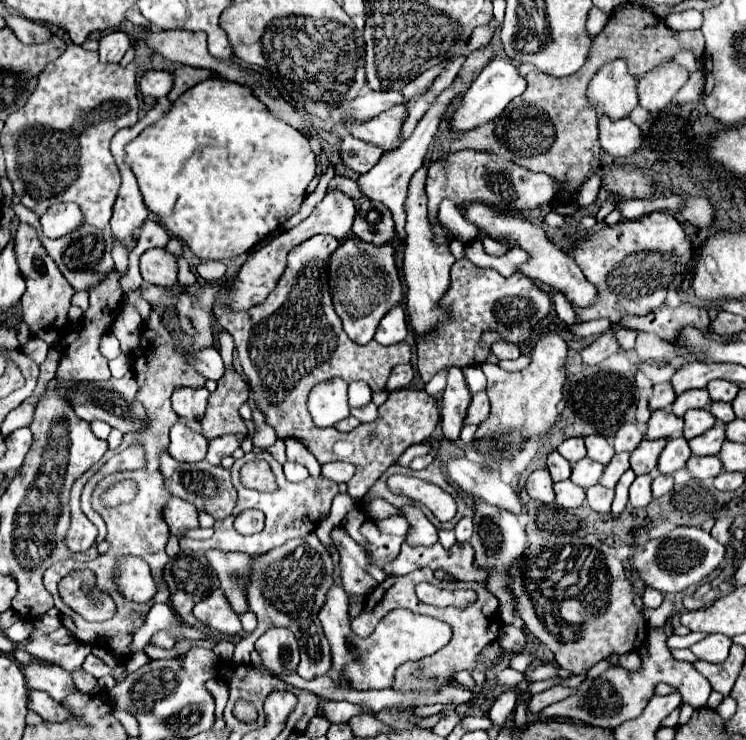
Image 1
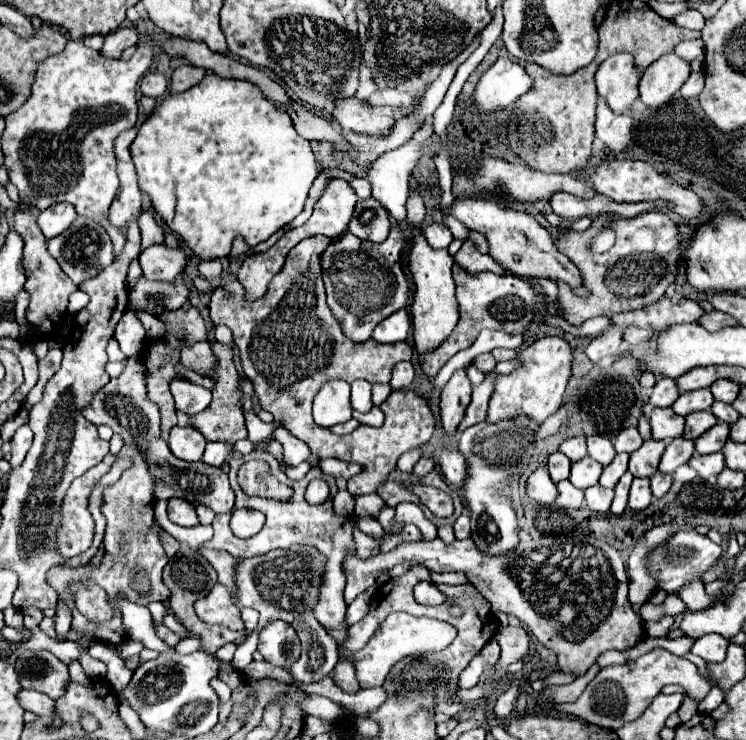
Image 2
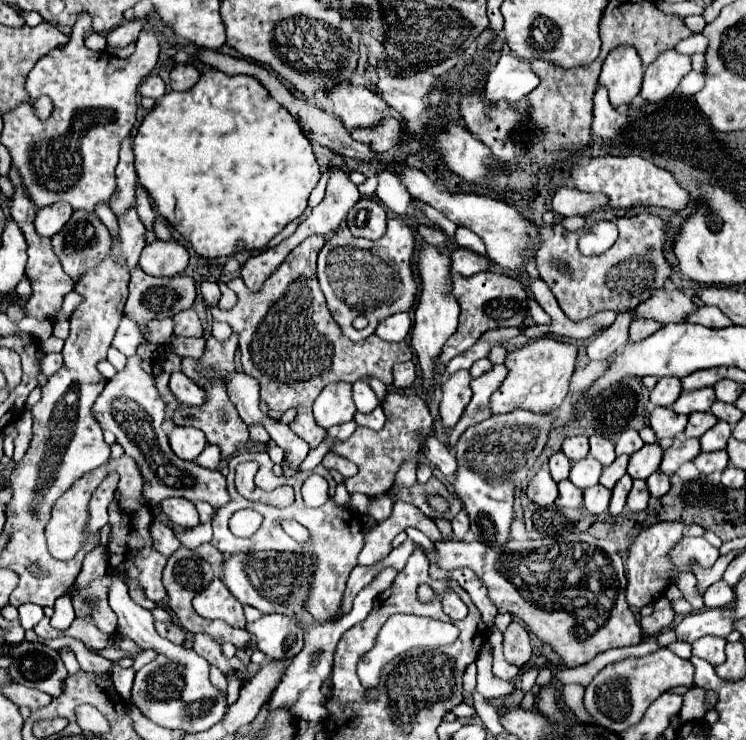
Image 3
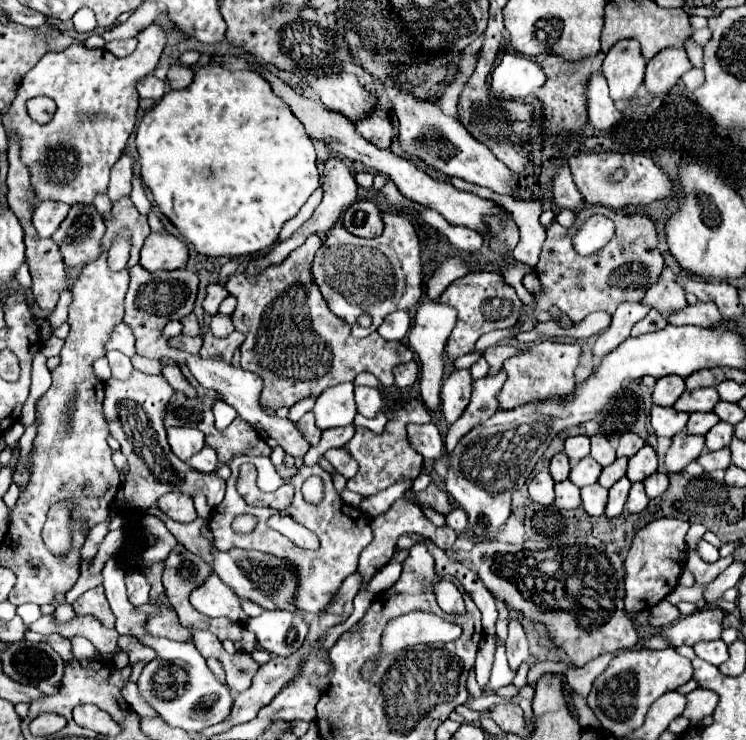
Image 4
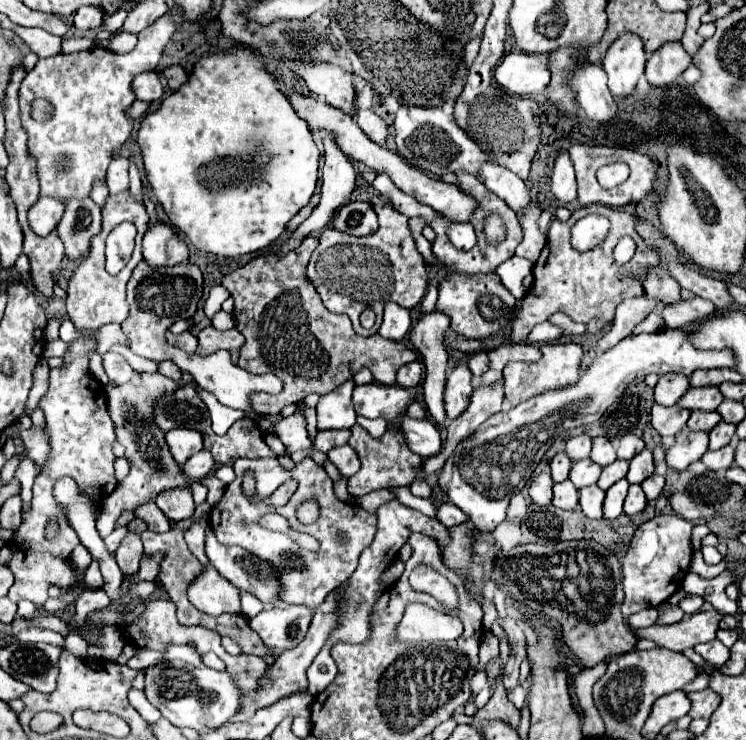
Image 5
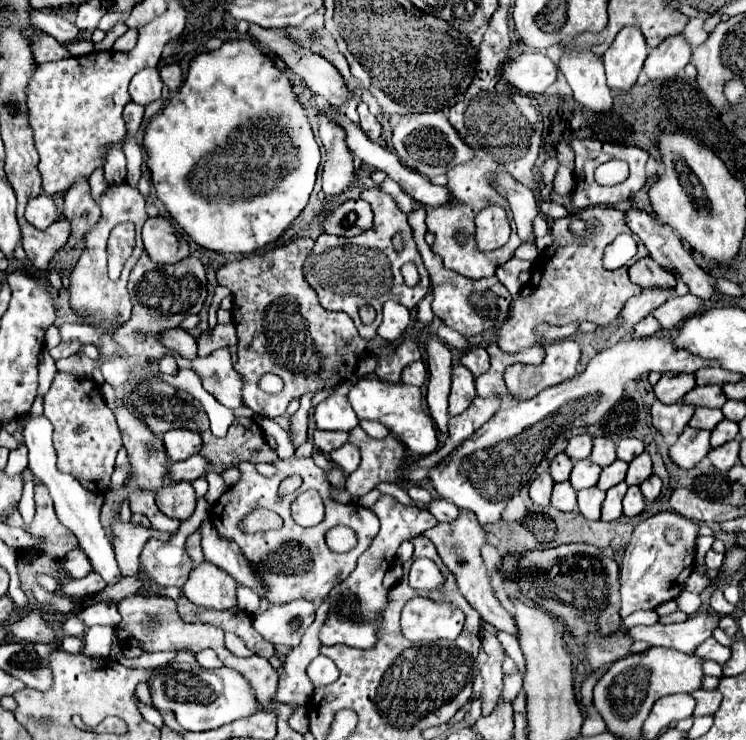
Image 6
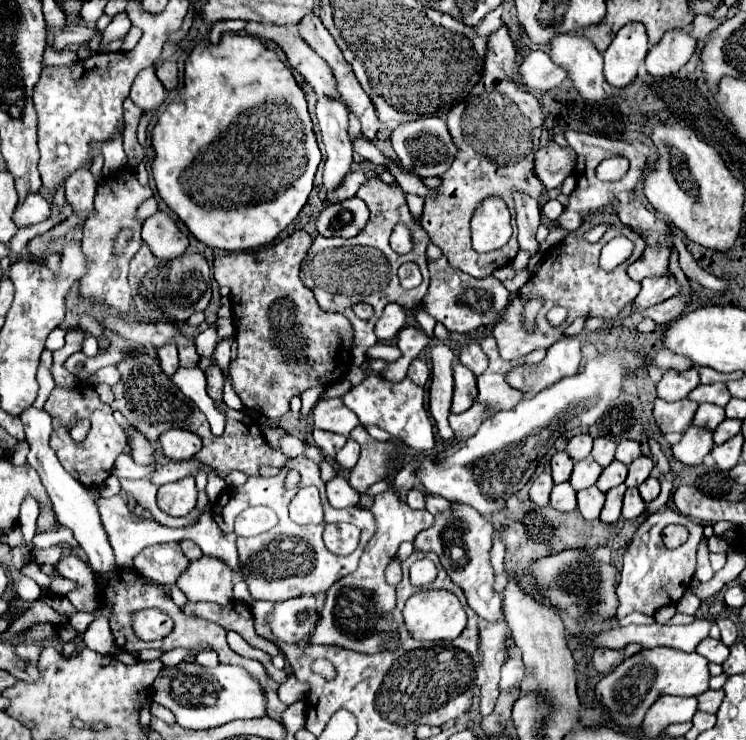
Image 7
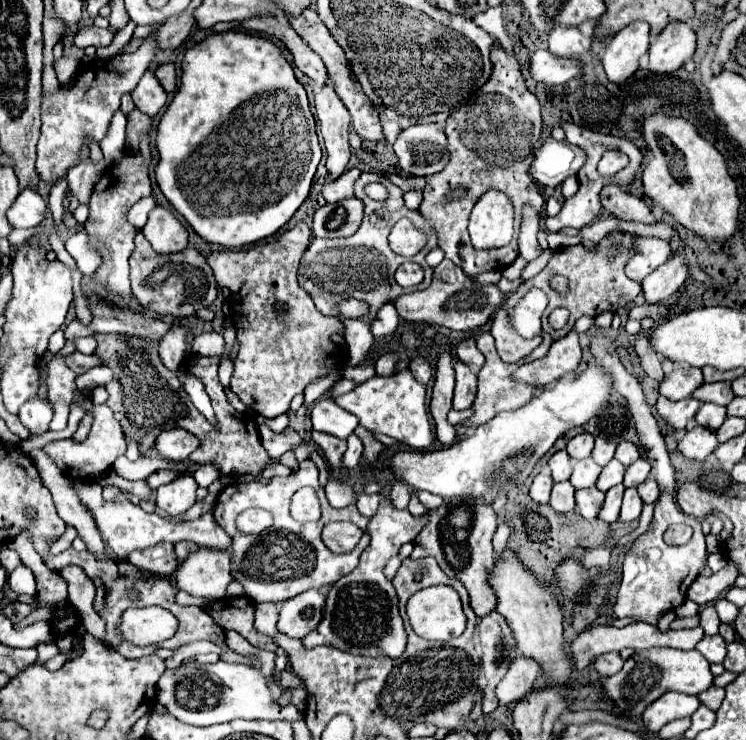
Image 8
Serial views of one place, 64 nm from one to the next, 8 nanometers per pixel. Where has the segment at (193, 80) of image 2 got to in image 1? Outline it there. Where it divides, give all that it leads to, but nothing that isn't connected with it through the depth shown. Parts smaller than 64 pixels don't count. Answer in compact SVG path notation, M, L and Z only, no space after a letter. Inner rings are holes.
M178 66L174 72L174 86L168 94L168 100L176 100L180 94L184 94L188 88L196 86L202 80L208 80L212 74L204 68L194 68L194 66Z

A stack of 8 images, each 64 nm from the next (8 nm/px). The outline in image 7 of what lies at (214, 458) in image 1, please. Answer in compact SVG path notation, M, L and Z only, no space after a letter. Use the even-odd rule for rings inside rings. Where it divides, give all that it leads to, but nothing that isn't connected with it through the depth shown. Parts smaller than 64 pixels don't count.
M196 458L186 460L186 462L168 462L166 466L160 466L152 474L152 484L162 486L162 484L168 484L168 482L176 482L184 476L192 476L198 468L200 468L200 462Z

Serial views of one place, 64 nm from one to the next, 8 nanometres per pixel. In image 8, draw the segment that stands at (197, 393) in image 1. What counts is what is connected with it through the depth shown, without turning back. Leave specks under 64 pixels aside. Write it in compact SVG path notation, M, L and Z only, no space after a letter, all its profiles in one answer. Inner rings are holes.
M172 326L170 332L162 338L158 354L166 368L178 370L184 362L184 350L188 350L188 326Z

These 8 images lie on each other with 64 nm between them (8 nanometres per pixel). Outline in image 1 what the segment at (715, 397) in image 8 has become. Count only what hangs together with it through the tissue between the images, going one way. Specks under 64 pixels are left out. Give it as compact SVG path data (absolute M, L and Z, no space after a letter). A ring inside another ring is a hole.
M688 390L684 394L680 394L674 404L672 404L672 412L676 416L684 416L686 410L692 410L692 408L704 408L704 404L710 400L708 392L706 390Z

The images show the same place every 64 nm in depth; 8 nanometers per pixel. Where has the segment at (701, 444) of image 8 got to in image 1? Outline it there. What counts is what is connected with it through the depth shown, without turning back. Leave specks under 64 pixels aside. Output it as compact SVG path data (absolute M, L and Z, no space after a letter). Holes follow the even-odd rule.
M676 438L676 440L668 440L666 448L662 450L660 458L658 458L658 466L656 470L660 474L674 474L676 470L684 468L688 458L690 458L690 448L688 448L688 440L684 438Z

